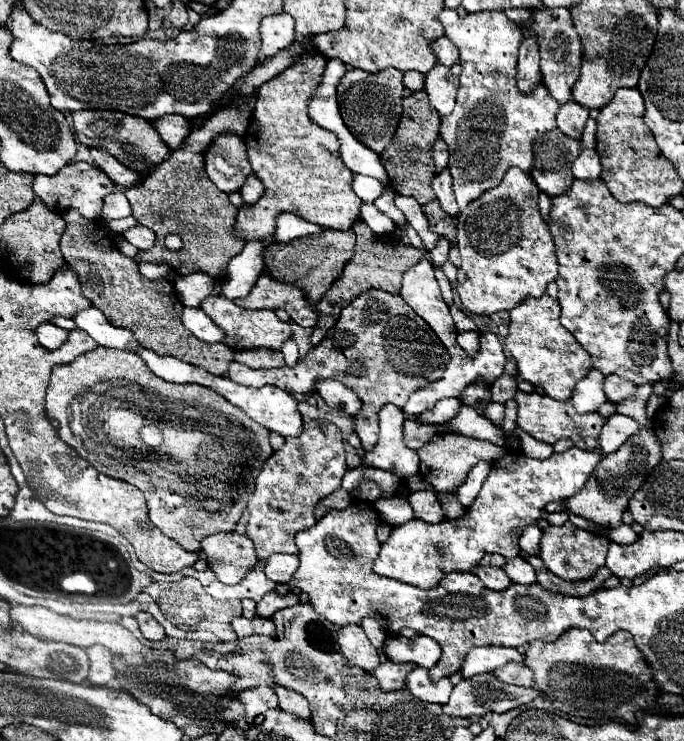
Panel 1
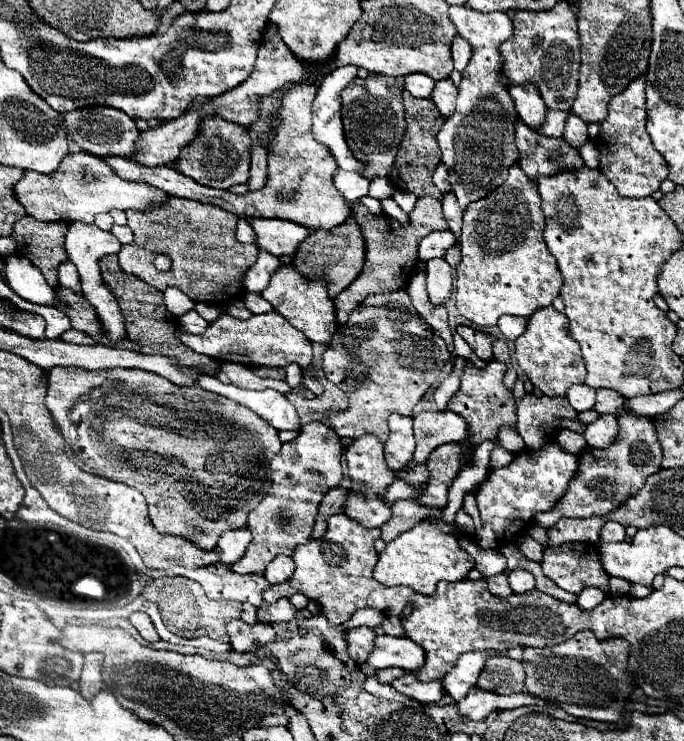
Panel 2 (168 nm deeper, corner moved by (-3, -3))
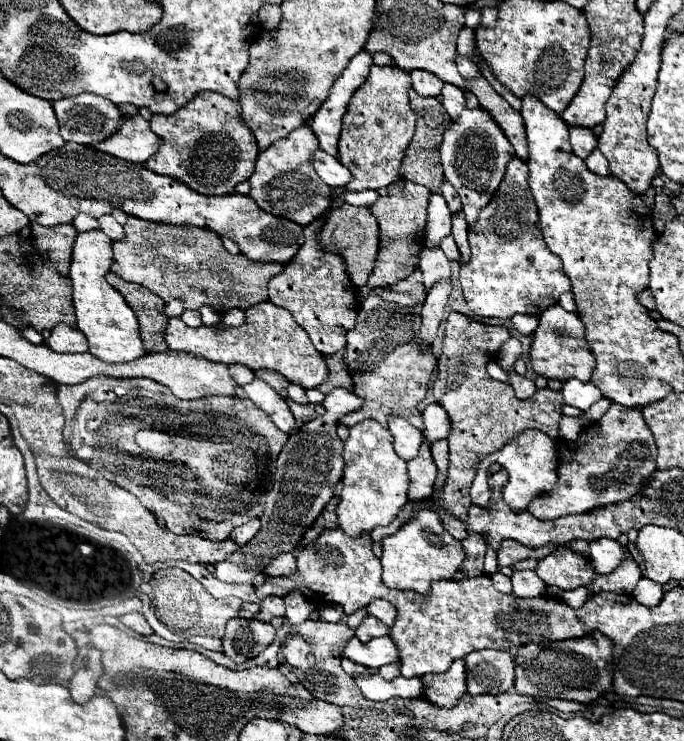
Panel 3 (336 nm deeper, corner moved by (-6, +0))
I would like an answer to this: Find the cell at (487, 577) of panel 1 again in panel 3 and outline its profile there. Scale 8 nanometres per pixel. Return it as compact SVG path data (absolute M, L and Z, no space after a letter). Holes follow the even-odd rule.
M495 572L495 574L491 576L491 580L493 580L495 590L499 590L499 592L503 592L503 594L511 594L511 578L509 578L509 576L505 576L503 572Z

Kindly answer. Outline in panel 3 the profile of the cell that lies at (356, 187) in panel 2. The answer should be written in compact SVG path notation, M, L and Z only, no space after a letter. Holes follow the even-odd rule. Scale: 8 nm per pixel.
M323 150L313 152L313 166L321 180L325 180L333 190L343 188L351 180L351 172L333 156Z

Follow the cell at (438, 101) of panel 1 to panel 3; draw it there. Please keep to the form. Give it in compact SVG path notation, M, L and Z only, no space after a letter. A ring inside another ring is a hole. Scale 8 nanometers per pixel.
M445 84L443 86L443 92L441 92L441 104L445 106L447 114L455 120L459 118L461 110L465 108L465 96L463 96L463 90L453 86L453 84Z

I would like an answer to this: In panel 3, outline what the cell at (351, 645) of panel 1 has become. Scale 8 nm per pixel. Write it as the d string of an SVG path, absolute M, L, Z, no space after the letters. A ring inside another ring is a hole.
M367 616L359 628L355 630L355 636L361 640L361 642L367 642L371 638L377 638L377 636L387 636L389 634L389 628L379 622L379 618L373 618L373 616Z

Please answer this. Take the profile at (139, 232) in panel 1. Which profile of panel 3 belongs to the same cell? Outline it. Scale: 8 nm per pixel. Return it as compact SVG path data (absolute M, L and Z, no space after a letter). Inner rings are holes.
M111 214L103 216L103 218L97 218L97 222L99 222L99 230L103 230L111 240L121 240L123 238L123 226L117 224Z

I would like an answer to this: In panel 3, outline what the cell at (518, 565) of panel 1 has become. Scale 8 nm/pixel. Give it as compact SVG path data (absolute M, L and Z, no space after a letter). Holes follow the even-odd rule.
M521 570L511 576L513 594L519 598L537 598L545 594L545 582L533 570Z

